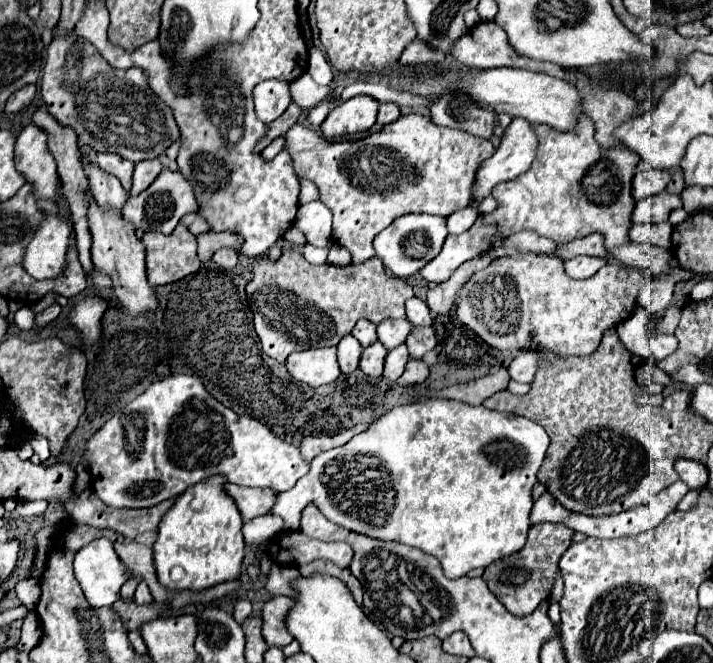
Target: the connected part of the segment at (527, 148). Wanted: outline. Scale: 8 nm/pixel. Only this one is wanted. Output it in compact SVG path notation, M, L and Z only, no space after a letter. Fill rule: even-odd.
M513 118L511 124L507 126L507 130L503 132L501 144L499 144L499 148L495 150L495 154L481 164L481 168L479 168L479 172L477 172L477 182L475 182L475 186L473 186L473 200L471 200L469 206L477 208L479 202L481 202L485 196L491 194L491 188L493 188L495 184L505 182L505 180L513 180L513 178L517 178L519 174L527 172L529 166L531 166L531 162L533 162L533 158L535 158L535 150L537 150L537 136L533 134L533 126L531 126L529 122L525 122L523 118Z

